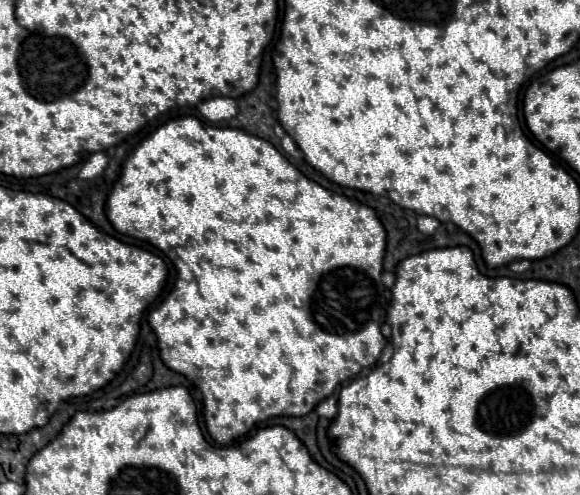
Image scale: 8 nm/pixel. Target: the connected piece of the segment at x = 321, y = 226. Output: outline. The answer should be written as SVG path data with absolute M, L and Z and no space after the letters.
M188 115L188 117L182 117L182 119L174 119L166 125L162 125L160 129L156 129L148 139L144 139L140 143L138 149L134 149L134 153L126 159L124 167L122 167L122 175L120 179L114 183L114 189L108 197L108 203L106 203L106 213L108 213L108 219L112 221L112 225L120 231L120 233L126 233L126 235L132 235L136 239L144 239L144 241L150 241L152 245L156 245L160 251L164 251L168 255L168 259L174 263L176 267L176 273L178 273L178 279L176 279L176 289L170 291L170 295L162 301L162 305L158 305L150 317L148 317L148 323L152 325L156 337L158 337L158 347L160 347L160 357L162 361L166 363L166 367L174 369L176 373L182 373L186 375L192 383L196 383L204 395L204 421L206 421L206 429L210 433L210 437L218 443L218 445L230 445L232 441L236 441L238 437L246 435L252 425L260 423L260 421L266 421L268 417L276 417L276 415L294 415L294 417L302 417L302 415L308 415L322 399L326 399L328 395L332 395L332 391L346 379L358 375L362 369L368 369L372 365L376 365L384 345L386 345L386 339L380 331L380 315L384 315L386 311L386 303L390 303L390 293L386 291L386 287L382 285L382 263L384 263L384 253L386 253L386 229L382 225L382 221L378 219L376 211L356 199L350 199L350 197L342 197L338 193L332 193L328 189L324 189L322 185L318 185L316 181L308 179L306 175L302 175L284 155L280 155L272 143L256 137L256 135L250 135L242 129L232 129L232 127L212 127L208 125L206 121L202 121L200 117L194 117L194 115Z

